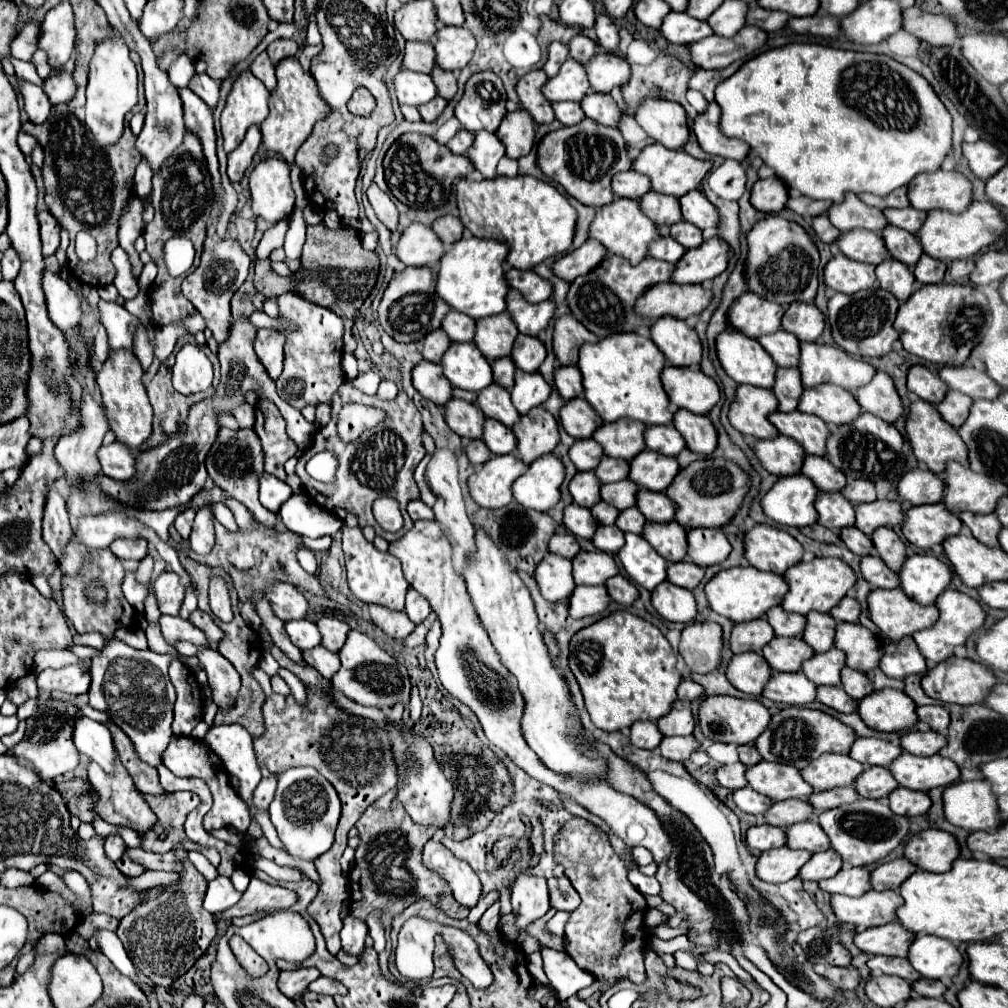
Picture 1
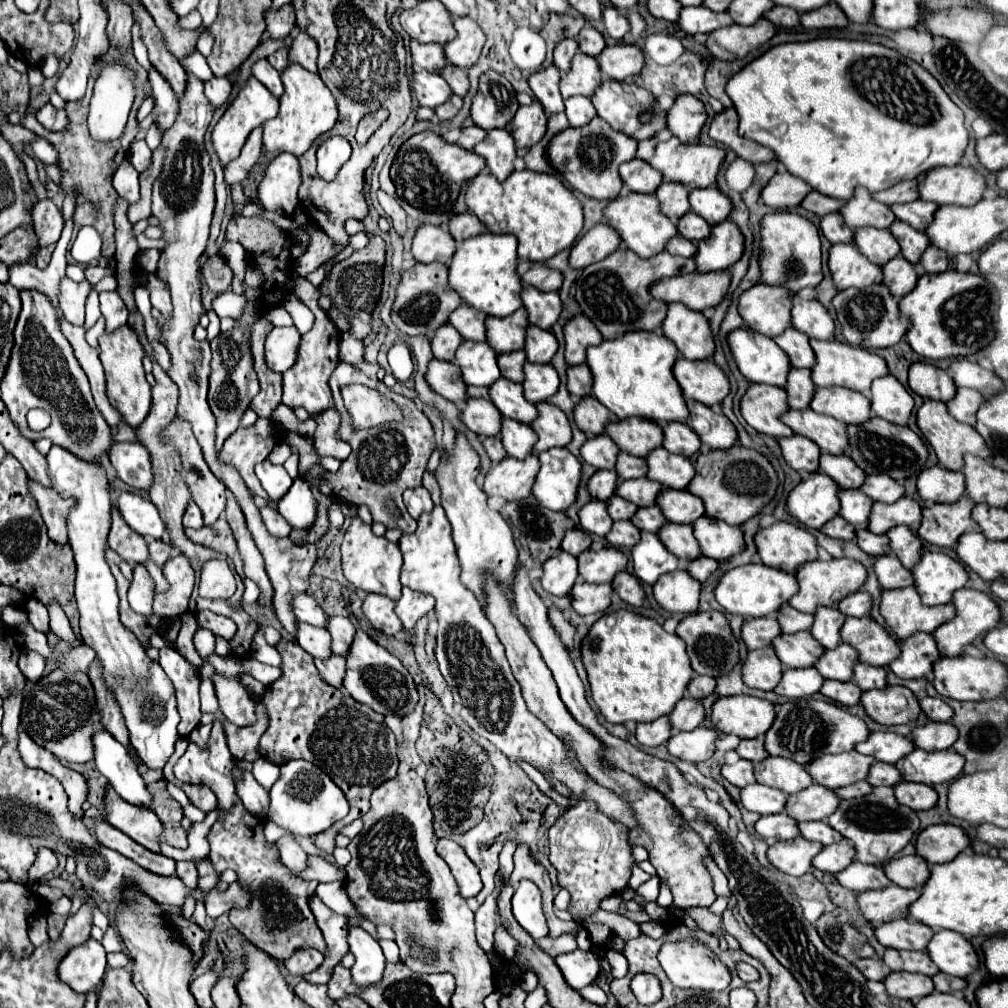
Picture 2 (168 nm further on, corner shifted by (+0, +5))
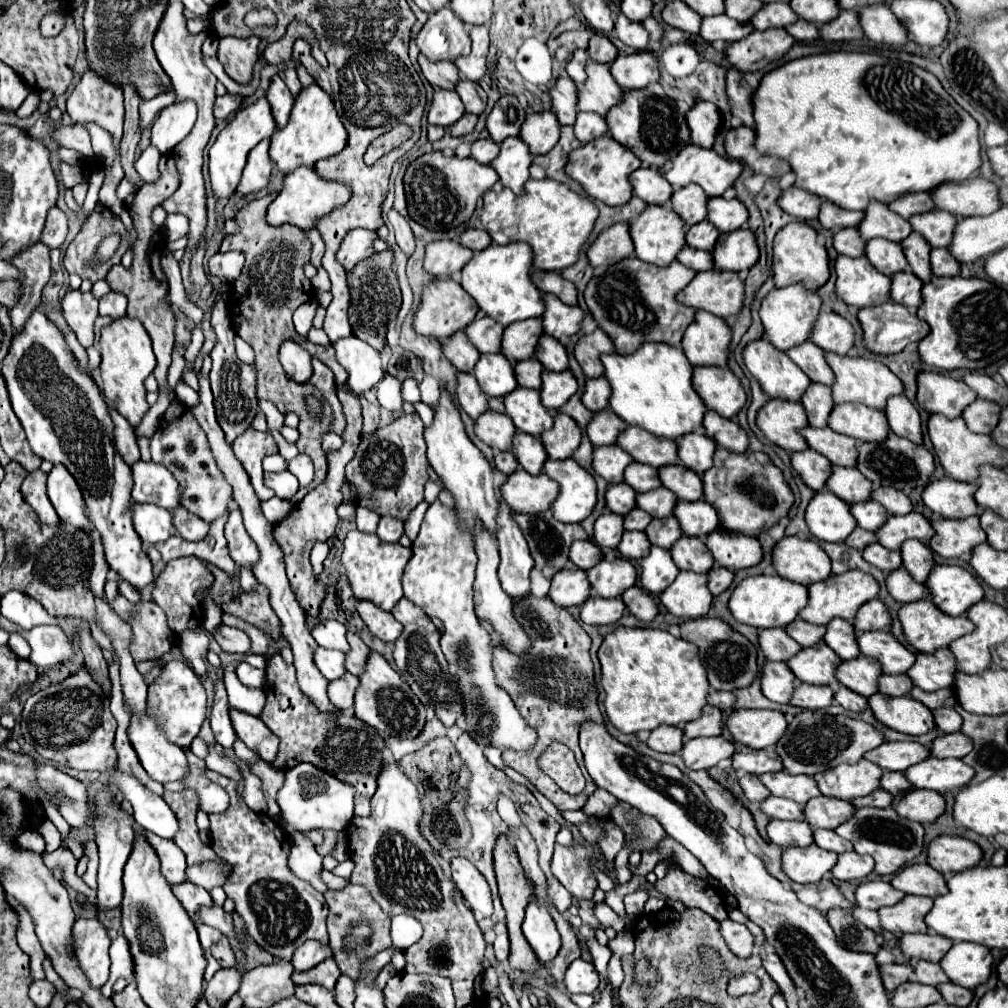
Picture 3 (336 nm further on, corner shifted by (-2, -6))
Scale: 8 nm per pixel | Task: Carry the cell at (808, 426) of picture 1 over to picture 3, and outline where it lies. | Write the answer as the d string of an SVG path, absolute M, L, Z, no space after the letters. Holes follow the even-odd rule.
M801 428L799 434L807 440L809 448L815 448L837 466L855 466L857 440L845 434L837 434L831 428Z

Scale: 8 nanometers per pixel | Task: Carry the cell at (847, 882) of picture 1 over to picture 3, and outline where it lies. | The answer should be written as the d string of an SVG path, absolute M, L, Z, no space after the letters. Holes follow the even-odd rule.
M883 880L863 882L855 890L857 906L869 908L869 910L877 910L877 908L883 908L883 906L897 904L903 896L905 896L903 892L895 890L889 882L883 882Z

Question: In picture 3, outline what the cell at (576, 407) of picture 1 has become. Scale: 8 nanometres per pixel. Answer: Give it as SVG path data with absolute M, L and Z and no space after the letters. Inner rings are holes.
M601 410L601 412L593 414L591 422L587 424L587 436L593 442L593 446L615 444L617 436L625 428L627 428L627 424L621 418L617 418L611 410Z

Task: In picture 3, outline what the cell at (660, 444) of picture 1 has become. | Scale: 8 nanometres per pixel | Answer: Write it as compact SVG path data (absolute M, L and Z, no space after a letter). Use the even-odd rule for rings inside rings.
M693 432L687 436L681 436L677 440L679 446L679 460L691 468L697 474L703 474L713 464L713 452L717 444L707 438L703 432Z

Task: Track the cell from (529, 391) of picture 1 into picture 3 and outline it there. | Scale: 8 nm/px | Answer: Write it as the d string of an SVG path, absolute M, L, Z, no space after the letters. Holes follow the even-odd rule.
M543 370L543 386L541 386L541 402L549 410L561 408L575 392L577 392L577 380L569 370L563 372L547 372Z

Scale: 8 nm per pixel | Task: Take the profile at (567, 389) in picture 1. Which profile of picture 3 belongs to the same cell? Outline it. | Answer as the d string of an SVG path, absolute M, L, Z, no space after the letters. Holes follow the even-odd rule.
M599 376L599 378L591 378L591 380L585 382L585 390L583 390L581 402L585 404L587 410L599 412L599 410L607 408L609 396L611 396L609 384L607 384L605 376Z

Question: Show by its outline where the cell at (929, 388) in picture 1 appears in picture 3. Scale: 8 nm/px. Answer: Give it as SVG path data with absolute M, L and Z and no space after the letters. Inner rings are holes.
M921 372L917 376L917 404L929 414L945 414L957 418L977 394L961 380L937 372Z

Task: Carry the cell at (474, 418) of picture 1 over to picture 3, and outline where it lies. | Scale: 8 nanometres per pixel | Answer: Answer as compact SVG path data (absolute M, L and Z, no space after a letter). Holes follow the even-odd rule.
M487 410L475 420L477 438L493 450L511 450L511 438L515 432L517 428L507 414Z

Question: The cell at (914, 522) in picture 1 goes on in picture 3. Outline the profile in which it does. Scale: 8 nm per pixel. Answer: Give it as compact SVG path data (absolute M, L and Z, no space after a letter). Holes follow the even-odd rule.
M977 516L963 520L935 518L931 524L935 536L931 538L929 546L943 558L959 558L963 554L969 554L977 544L987 540Z

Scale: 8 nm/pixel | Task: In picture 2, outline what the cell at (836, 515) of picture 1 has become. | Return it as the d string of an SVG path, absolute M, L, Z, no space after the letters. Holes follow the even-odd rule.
M847 489L839 491L839 501L841 501L841 511L839 515L849 521L851 525L861 525L869 521L869 513L873 507L873 499L867 497L861 489Z

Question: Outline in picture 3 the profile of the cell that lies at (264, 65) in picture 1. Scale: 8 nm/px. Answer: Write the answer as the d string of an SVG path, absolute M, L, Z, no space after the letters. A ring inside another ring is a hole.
M279 76L271 78L269 90L267 90L267 100L271 104L277 128L283 128L289 120L289 112L293 108L293 96L289 92L289 88L285 86L285 82Z

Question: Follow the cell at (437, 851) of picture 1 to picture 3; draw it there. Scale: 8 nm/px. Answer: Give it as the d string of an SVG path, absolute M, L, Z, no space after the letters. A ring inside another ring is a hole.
M461 856L451 858L451 876L473 912L483 916L493 914L489 884L467 858L461 858Z

